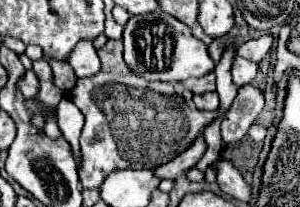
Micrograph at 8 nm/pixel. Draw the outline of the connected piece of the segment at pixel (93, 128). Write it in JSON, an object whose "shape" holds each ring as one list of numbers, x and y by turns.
{"shape":[[107,41,107,45,97,53,101,57,101,71,93,79,77,79,75,89,69,93,69,99,85,115,85,127,79,139,83,157,79,181,85,189,101,189,107,175,117,169,155,169,171,161,181,151,185,151,189,143,193,143,207,123,225,113,237,95,230,71,235,57,233,45,227,45,214,69,220,105,219,111,211,113,191,109,185,101,181,109,181,99,171,83,151,83,143,77,137,77,123,59,121,41]]}

